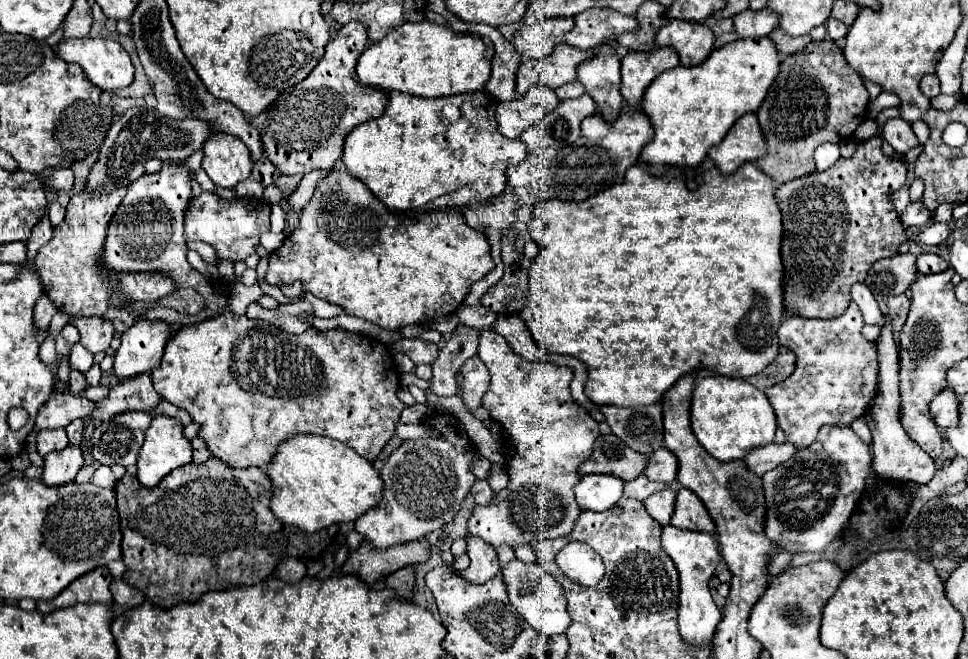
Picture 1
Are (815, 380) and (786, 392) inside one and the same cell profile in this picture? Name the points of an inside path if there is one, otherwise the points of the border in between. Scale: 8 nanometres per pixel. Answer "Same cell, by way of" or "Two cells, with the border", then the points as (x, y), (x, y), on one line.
Same cell, by way of (800, 383)

